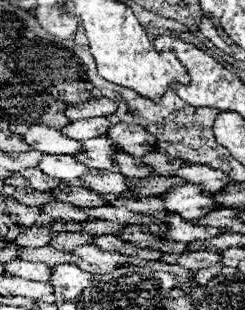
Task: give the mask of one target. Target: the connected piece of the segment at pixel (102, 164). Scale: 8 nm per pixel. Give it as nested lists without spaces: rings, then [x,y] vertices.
[[[99,136],[93,140],[83,142],[85,152],[79,152],[75,158],[79,158],[89,168],[113,168],[113,152],[119,152],[119,146],[109,136]]]

